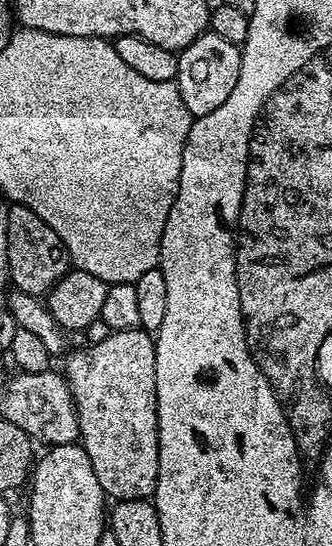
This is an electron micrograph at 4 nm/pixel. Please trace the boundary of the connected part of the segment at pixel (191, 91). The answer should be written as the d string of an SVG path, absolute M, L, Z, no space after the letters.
M209 32L201 34L180 51L176 81L191 119L208 116L208 112L216 112L216 108L220 108L220 104L228 100L232 88L236 88L236 80L240 80L241 63L242 52L239 46L228 44L228 40Z

